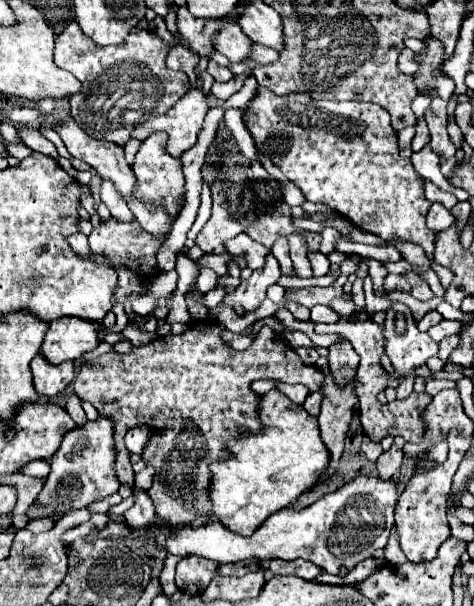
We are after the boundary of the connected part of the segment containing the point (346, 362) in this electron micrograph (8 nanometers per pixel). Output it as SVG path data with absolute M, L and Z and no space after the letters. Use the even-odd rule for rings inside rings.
M347 340L329 348L329 368L337 384L345 384L345 380L351 380L355 376L357 364L359 364L359 356Z

